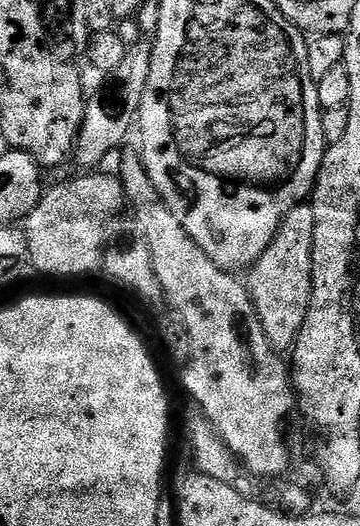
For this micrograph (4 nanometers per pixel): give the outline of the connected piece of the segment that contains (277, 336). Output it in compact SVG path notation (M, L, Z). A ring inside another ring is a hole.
M309 204L292 208L264 256L250 267L248 277L250 298L270 345L279 352L289 351L298 341L312 296L312 208Z

